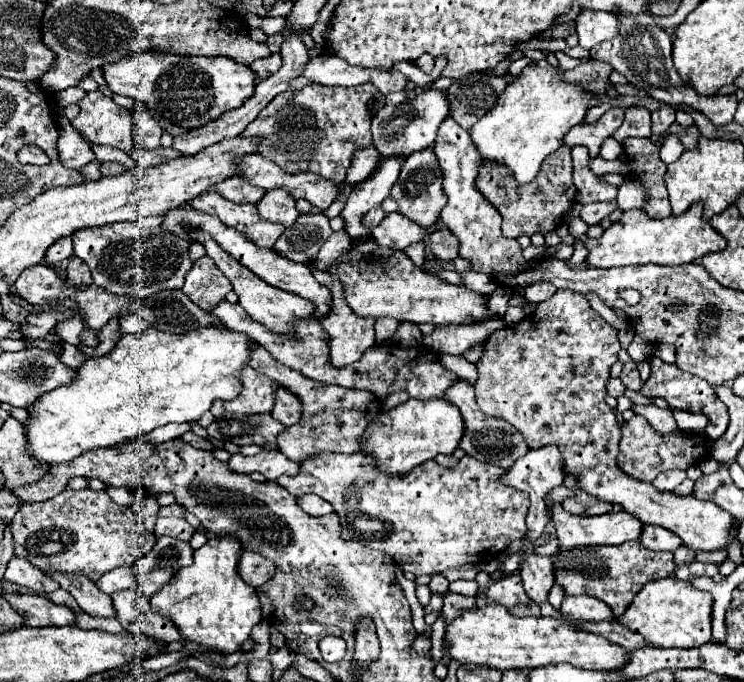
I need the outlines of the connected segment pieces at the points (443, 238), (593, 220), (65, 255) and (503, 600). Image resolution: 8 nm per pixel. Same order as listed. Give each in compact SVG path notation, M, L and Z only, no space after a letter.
M442 229L429 236L430 249L437 260L454 261L458 257L458 241L456 241L456 237L452 237L452 234L444 235L446 231L446 229Z
M614 201L614 203L586 203L586 205L582 207L580 219L584 219L588 225L596 225L596 223L600 223L604 217L608 217L614 209L616 209L616 201Z
M62 237L58 239L58 243L54 243L48 251L46 251L46 257L44 257L44 263L48 265L56 265L64 259L70 259L74 255L74 249L72 249L72 239L70 237Z
M512 573L512 575L506 575L498 581L494 581L488 591L486 591L486 597L494 603L500 603L504 607L514 607L514 605L520 605L520 603L530 603L532 599L528 597L528 593L524 591L522 587L522 579L518 577L518 573Z

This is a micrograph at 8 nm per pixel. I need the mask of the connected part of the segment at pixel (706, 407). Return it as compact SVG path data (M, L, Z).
M658 357L650 359L650 369L652 369L650 377L648 377L648 381L642 383L642 389L638 393L646 395L646 397L662 397L662 399L666 399L670 403L672 409L706 415L708 417L708 425L704 429L706 435L710 439L718 439L718 437L724 435L724 431L728 427L728 409L726 409L726 405L722 405L716 391L710 385L706 385L706 381L702 381L698 375L694 377L690 373L684 373L682 369L678 369L678 365L664 363Z

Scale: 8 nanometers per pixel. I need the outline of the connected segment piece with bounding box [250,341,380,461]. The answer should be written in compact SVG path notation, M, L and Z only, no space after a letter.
M256 341L250 347L250 365L262 375L266 375L274 381L282 381L282 385L290 385L290 389L294 389L294 393L298 393L298 397L302 397L302 421L294 427L288 427L286 431L282 431L278 435L278 449L288 459L302 461L302 457L310 457L310 455L322 453L322 451L338 451L338 453L360 451L358 437L362 437L366 425L380 413L380 401L370 391L326 385L326 383L312 381L308 377L302 377L298 371L278 363Z

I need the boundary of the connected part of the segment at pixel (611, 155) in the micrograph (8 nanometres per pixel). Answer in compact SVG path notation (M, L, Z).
M608 137L608 139L602 143L602 147L600 147L600 157L602 157L602 159L608 159L608 161L618 159L620 153L622 153L622 145L620 145L614 137Z

